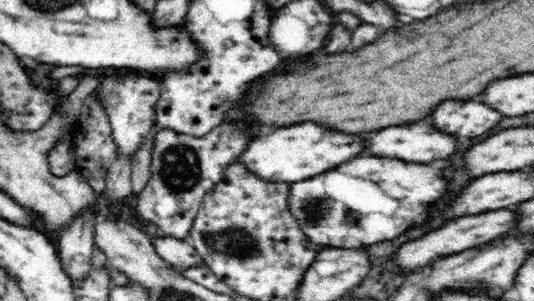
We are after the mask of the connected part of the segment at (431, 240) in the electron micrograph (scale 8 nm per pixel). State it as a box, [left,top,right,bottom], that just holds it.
[398,207,516,269]

